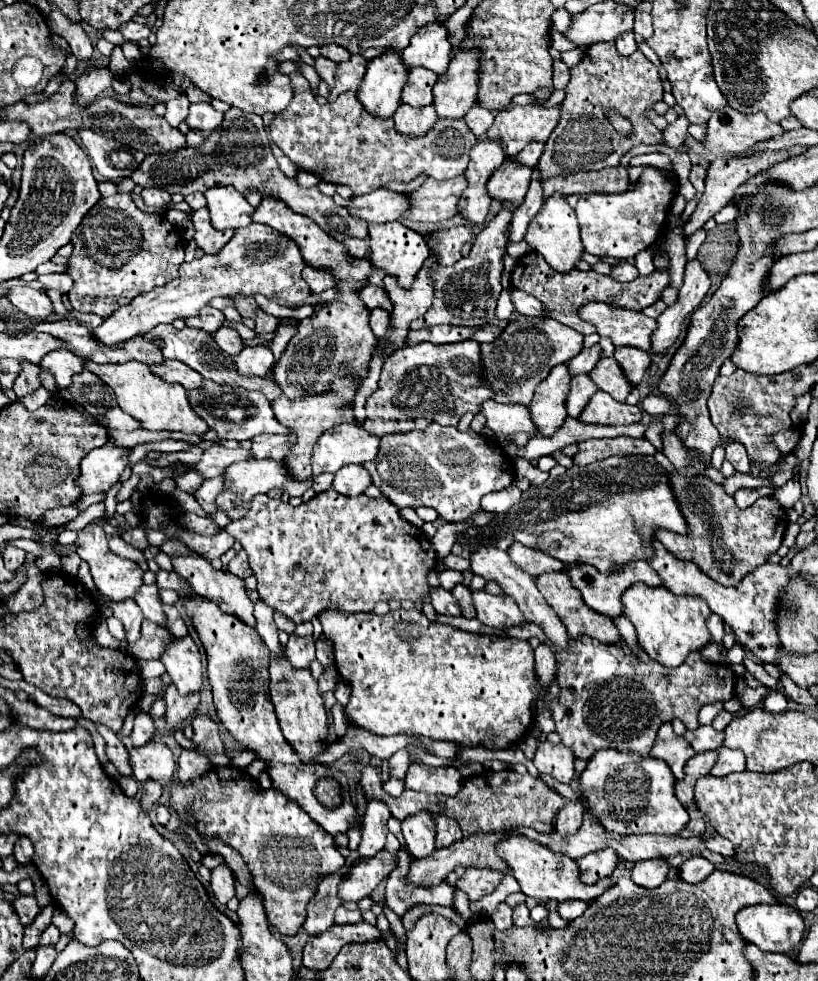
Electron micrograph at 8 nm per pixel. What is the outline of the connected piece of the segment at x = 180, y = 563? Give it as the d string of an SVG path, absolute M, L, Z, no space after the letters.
M173 558L173 566L175 566L177 574L181 574L185 580L189 580L189 584L191 584L191 588L193 588L195 594L199 594L199 596L215 602L223 612L237 616L247 626L255 628L257 620L253 616L253 602L247 596L245 584L243 584L243 580L239 576L235 576L233 572L213 570L211 564L207 560L203 560L203 558Z

